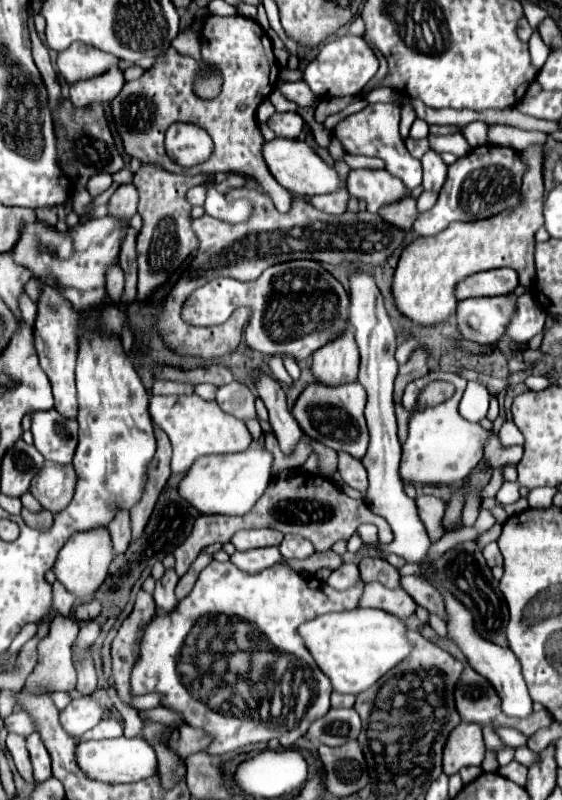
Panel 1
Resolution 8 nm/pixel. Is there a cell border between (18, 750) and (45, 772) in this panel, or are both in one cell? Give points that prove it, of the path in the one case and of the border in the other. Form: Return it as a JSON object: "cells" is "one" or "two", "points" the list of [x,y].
{"cells":"two","points":[[26,737],[26,745],[33,767],[33,783]]}

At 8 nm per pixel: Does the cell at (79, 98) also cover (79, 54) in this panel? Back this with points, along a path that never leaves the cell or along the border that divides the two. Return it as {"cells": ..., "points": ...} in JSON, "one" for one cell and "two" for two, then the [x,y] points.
{"cells":"two","points":[[68,85],[86,79],[98,78],[100,75],[105,75],[109,70],[113,69],[115,66],[117,68],[122,67]]}

